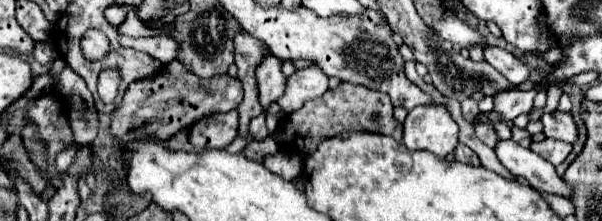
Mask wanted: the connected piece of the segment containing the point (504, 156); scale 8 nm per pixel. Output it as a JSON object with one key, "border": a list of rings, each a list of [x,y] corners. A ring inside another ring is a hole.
{"border":[[[499,139],[495,147],[497,159],[507,167],[507,171],[515,177],[525,177],[531,187],[543,189],[547,193],[557,193],[563,197],[571,195],[571,189],[563,183],[563,179],[557,175],[555,167],[533,153],[531,149],[523,149],[519,143],[507,139]]]}

